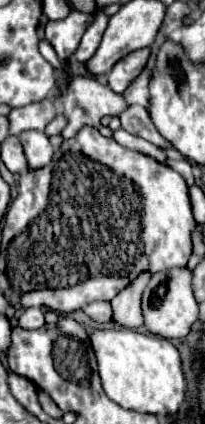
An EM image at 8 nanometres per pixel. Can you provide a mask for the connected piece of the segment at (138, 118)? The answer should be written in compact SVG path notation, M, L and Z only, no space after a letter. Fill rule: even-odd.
M130 105L128 111L124 111L120 115L120 121L122 121L122 129L126 129L128 133L138 135L138 137L142 137L142 139L146 139L158 147L172 149L172 145L156 131L156 127L154 127L154 123L152 123L152 119L144 107Z

